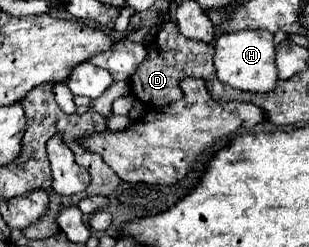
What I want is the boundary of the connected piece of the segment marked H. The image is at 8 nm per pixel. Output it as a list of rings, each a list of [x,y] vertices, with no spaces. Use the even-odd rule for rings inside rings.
[[[235,31],[225,33],[215,43],[215,69],[219,81],[239,91],[273,91],[279,77],[275,65],[273,35],[263,31]]]

